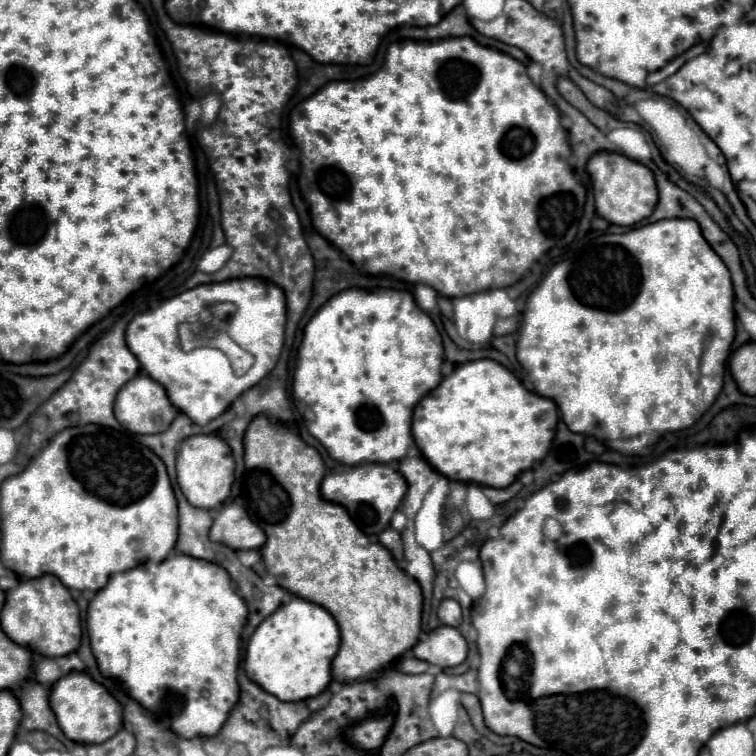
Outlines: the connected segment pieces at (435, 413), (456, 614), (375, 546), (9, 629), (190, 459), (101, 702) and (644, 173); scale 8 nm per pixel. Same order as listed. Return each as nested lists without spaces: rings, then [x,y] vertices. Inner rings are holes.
[[[478,359],[458,365],[454,373],[442,379],[416,407],[412,417],[412,435],[422,455],[432,467],[452,481],[478,483],[488,487],[508,487],[522,471],[532,469],[550,449],[558,423],[558,407],[552,399],[530,393],[516,375],[492,359]]]
[[[444,599],[440,603],[440,609],[438,609],[438,619],[444,623],[444,625],[450,625],[450,627],[458,627],[462,623],[462,609],[458,605],[458,601],[454,599]]]
[[[256,417],[248,431],[246,431],[246,437],[244,437],[244,449],[246,449],[246,455],[244,455],[244,461],[246,461],[246,473],[244,473],[244,493],[242,493],[242,499],[244,499],[244,509],[248,511],[248,515],[252,517],[252,521],[256,521],[264,533],[268,535],[268,541],[266,545],[260,549],[262,553],[262,559],[266,563],[266,569],[270,575],[274,575],[280,583],[280,587],[288,589],[290,593],[306,599],[306,601],[312,601],[324,609],[328,609],[332,613],[332,617],[336,619],[338,627],[340,627],[340,635],[342,635],[342,643],[340,643],[340,649],[336,653],[336,659],[332,659],[332,677],[336,681],[342,681],[342,683],[348,683],[348,681],[356,681],[356,679],[368,679],[372,675],[378,675],[384,667],[388,667],[394,659],[402,657],[408,649],[412,649],[416,643],[418,643],[418,635],[420,635],[420,625],[422,625],[422,591],[420,591],[420,585],[416,583],[416,579],[412,579],[408,573],[404,573],[396,561],[392,559],[392,553],[380,545],[380,543],[370,543],[370,539],[356,527],[356,523],[352,521],[352,517],[348,515],[346,509],[338,509],[336,503],[332,501],[326,501],[322,495],[320,495],[320,483],[324,479],[324,461],[320,457],[320,453],[314,449],[314,447],[308,447],[300,437],[296,437],[294,433],[290,433],[284,425],[272,425],[266,417]]]
[[[42,575],[20,581],[18,587],[6,591],[6,605],[2,609],[2,629],[18,645],[30,647],[46,657],[62,657],[80,647],[82,627],[80,611],[70,591],[56,579],[56,575]]]
[[[192,435],[182,441],[178,449],[176,459],[176,471],[178,471],[178,485],[186,499],[200,509],[214,509],[220,507],[222,501],[230,495],[232,483],[234,483],[234,459],[228,443],[216,435]]]
[[[72,671],[60,677],[50,691],[50,705],[64,735],[76,743],[102,743],[122,729],[122,705],[118,699],[88,673]]]
[[[600,151],[600,153],[592,155],[592,159],[588,161],[588,173],[592,177],[596,211],[606,221],[610,221],[614,225],[630,227],[652,215],[652,211],[658,203],[658,189],[656,189],[654,173],[646,165],[632,161],[620,153]]]

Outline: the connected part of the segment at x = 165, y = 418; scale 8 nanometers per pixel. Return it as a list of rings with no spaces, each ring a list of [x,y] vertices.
[[[138,373],[136,379],[130,379],[118,391],[116,403],[114,403],[114,415],[124,429],[144,435],[144,433],[160,433],[160,431],[168,429],[172,419],[178,415],[178,409],[170,403],[166,389],[158,381],[154,381],[146,373]]]

